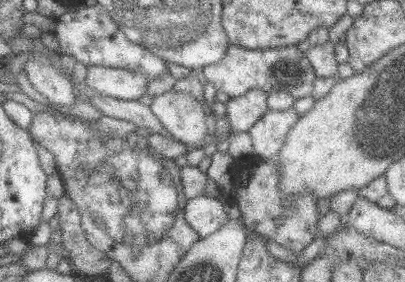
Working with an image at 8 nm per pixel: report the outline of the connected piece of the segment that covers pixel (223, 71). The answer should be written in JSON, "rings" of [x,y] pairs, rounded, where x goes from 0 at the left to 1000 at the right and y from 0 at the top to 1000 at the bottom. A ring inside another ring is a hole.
{"rings":[[[565,156],[551,202],[536,223],[509,230],[494,248],[509,291],[565,348],[595,344],[610,323],[640,312],[657,333],[669,323],[704,323],[726,355],[748,351],[768,340],[773,287],[780,277],[756,206],[756,184],[741,181],[731,160],[630,177]]]}

